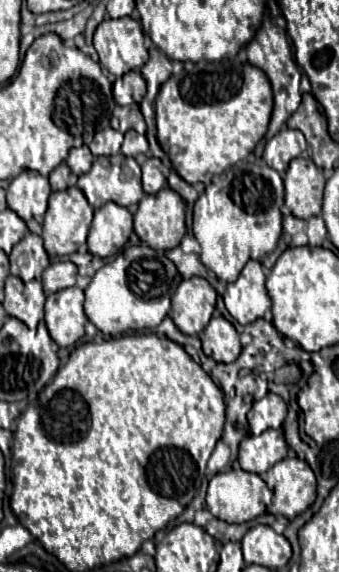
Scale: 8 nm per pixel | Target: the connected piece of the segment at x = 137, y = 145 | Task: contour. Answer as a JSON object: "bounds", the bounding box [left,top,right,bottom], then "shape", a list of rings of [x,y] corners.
{"bounds":[121,130,149,156],"shape":[[[129,130],[129,132],[125,132],[123,146],[121,146],[121,152],[125,154],[125,156],[139,156],[139,154],[145,154],[149,150],[149,144],[147,144],[147,140],[145,140],[145,136],[141,136],[141,134],[137,134],[135,130]]]}

